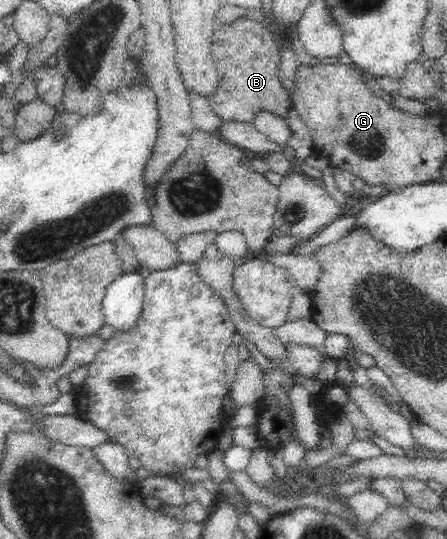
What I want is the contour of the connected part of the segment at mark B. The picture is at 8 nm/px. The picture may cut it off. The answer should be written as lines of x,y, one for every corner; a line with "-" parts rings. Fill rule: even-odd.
238,17
228,25
215,28
212,47
211,55
215,62
215,68
219,72
219,78
216,90
212,90
206,99
216,116
228,121
252,123
257,111
271,110
274,114
287,118
287,112
291,106
290,92
283,87
279,75
281,56
268,26
265,27
255,19
252,20
251,17

